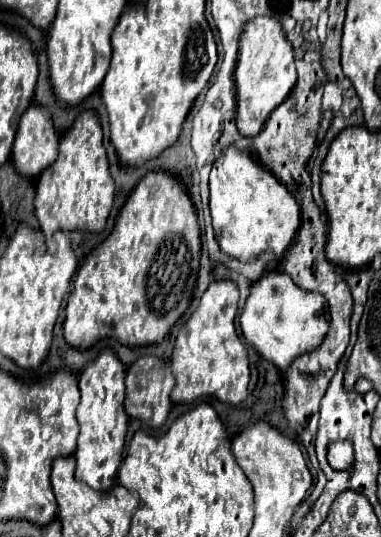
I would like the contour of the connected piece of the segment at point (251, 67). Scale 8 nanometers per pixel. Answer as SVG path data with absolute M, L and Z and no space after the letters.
M259 16L245 24L239 40L239 58L235 68L237 82L237 128L243 136L257 136L269 114L287 98L297 82L293 46L285 36L281 22L273 16Z

